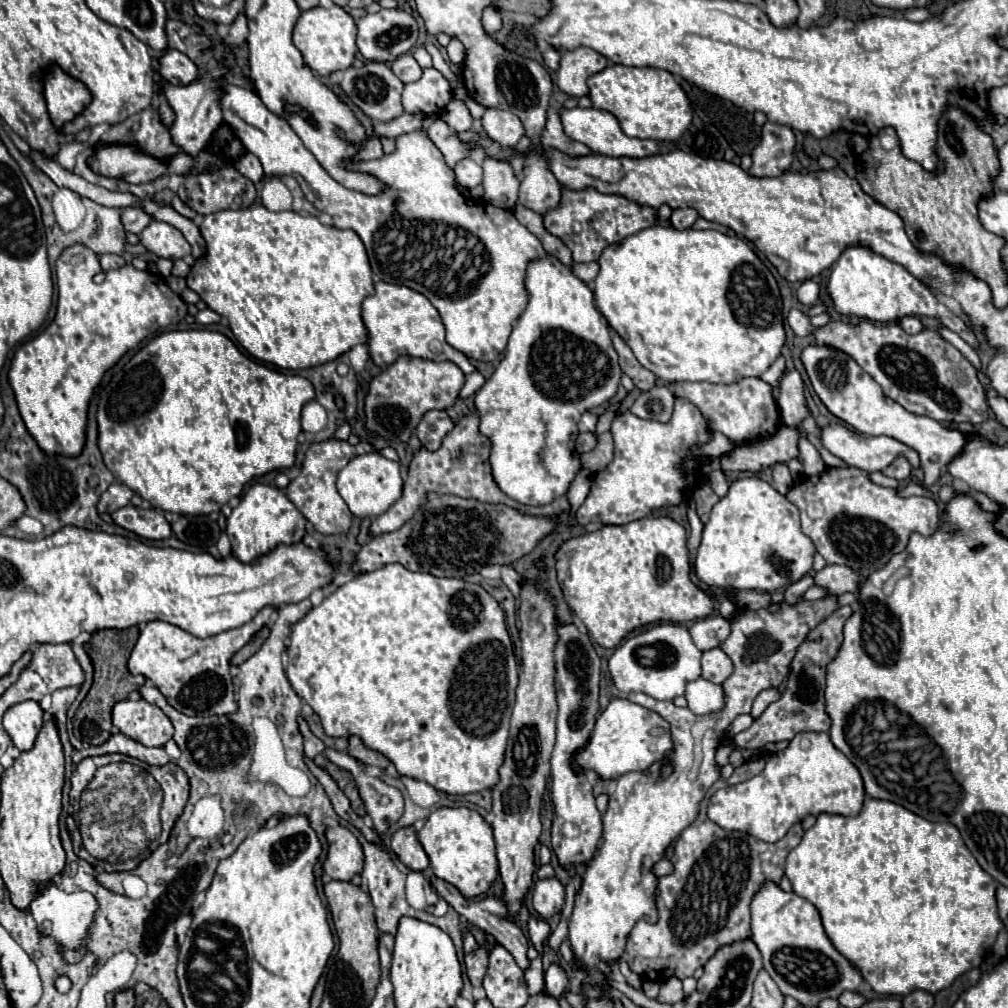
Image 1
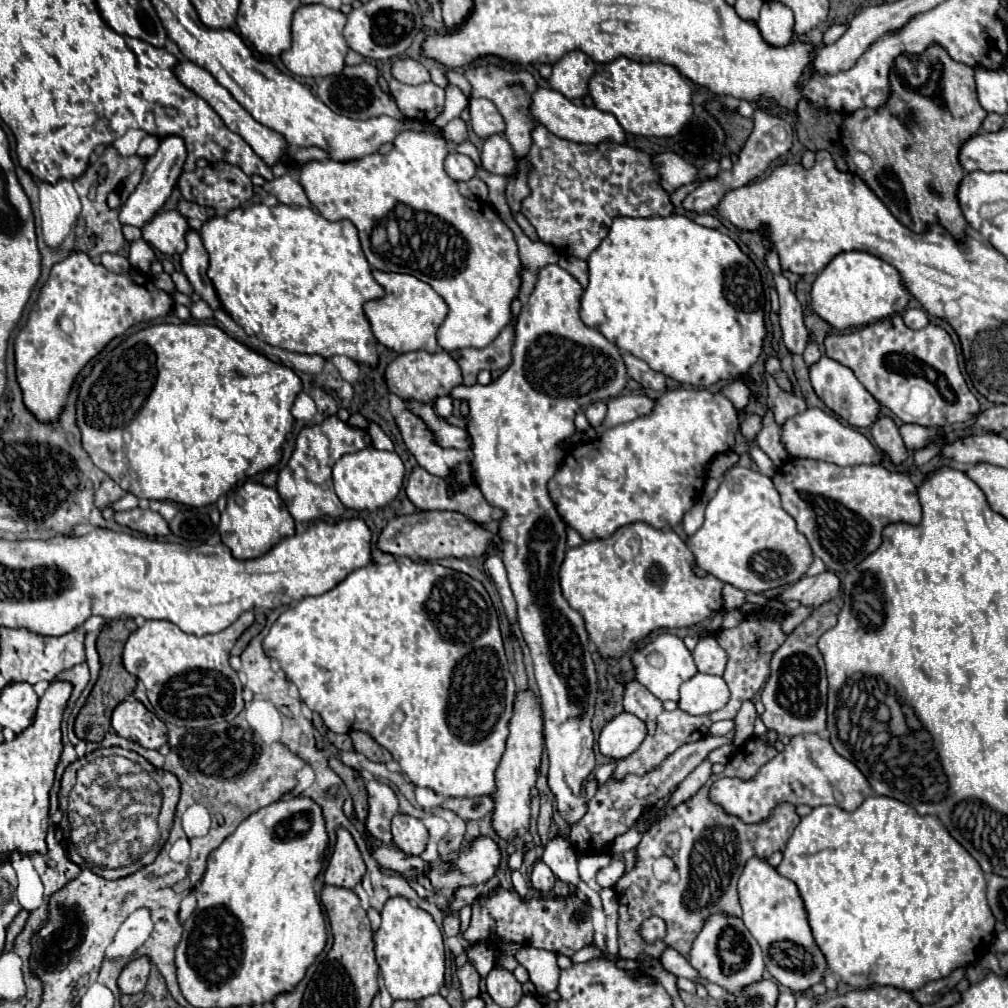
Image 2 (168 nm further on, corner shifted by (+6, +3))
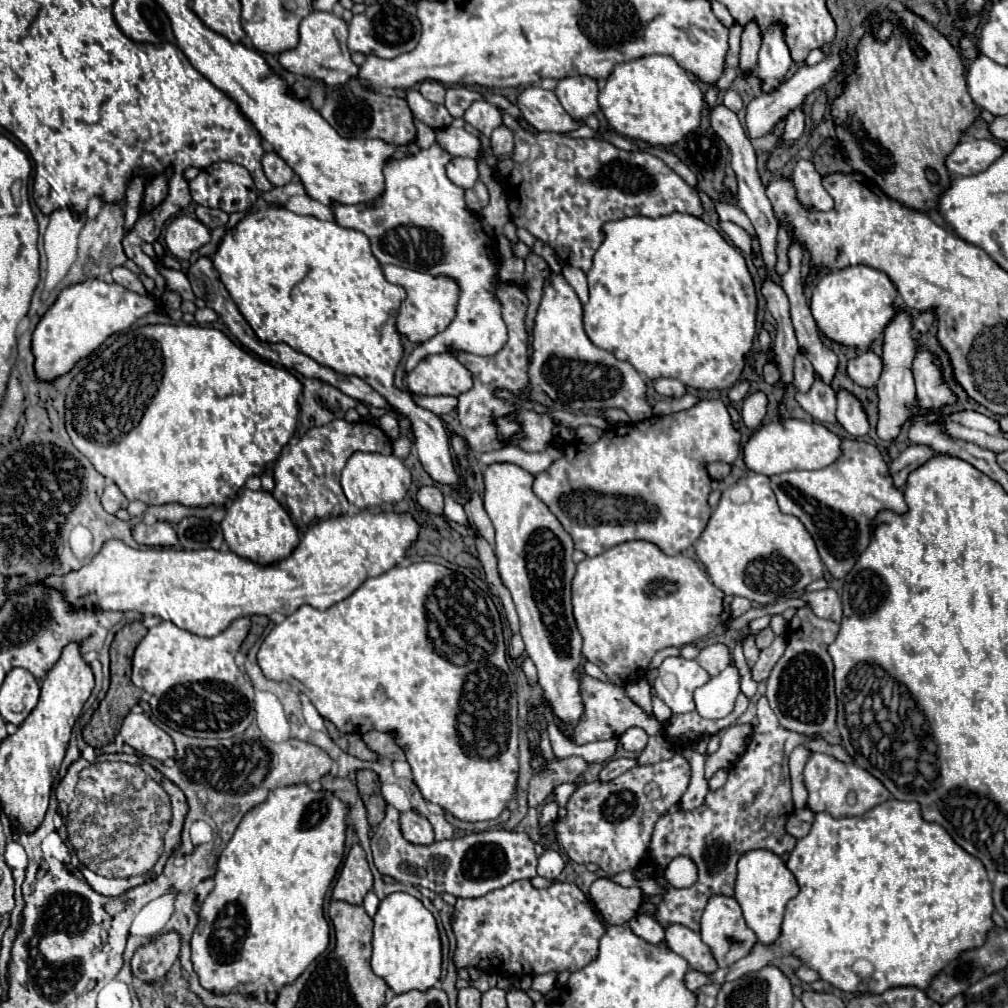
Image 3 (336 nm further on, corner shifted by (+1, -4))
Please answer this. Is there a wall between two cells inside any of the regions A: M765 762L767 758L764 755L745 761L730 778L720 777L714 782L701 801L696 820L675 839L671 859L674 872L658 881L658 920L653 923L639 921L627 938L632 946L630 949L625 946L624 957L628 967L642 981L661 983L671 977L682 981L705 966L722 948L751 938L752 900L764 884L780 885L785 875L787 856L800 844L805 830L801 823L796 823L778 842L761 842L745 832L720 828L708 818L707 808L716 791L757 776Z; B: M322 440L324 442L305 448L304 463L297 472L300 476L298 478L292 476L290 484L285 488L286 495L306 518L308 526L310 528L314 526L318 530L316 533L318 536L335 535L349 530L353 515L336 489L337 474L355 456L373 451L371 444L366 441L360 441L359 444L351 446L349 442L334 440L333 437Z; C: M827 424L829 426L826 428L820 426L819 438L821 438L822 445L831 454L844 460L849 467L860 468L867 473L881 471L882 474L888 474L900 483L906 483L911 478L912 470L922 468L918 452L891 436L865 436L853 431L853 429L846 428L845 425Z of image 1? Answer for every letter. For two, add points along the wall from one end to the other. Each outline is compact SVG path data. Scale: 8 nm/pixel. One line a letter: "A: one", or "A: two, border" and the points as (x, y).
A: one
B: one
C: two, border (913, 469), (902, 456), (898, 456), (881, 471)

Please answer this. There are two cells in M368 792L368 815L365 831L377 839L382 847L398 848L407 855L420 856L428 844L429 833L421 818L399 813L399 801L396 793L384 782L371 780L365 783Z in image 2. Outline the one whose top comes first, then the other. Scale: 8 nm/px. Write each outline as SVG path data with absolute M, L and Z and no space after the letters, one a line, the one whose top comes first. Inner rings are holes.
M371 780L365 783L368 792L368 815L365 831L377 839L382 847L397 848L391 832L391 821L398 813L396 793L384 782Z
M396 813L391 821L391 832L397 848L407 855L422 855L429 842L428 829L424 826L421 818Z

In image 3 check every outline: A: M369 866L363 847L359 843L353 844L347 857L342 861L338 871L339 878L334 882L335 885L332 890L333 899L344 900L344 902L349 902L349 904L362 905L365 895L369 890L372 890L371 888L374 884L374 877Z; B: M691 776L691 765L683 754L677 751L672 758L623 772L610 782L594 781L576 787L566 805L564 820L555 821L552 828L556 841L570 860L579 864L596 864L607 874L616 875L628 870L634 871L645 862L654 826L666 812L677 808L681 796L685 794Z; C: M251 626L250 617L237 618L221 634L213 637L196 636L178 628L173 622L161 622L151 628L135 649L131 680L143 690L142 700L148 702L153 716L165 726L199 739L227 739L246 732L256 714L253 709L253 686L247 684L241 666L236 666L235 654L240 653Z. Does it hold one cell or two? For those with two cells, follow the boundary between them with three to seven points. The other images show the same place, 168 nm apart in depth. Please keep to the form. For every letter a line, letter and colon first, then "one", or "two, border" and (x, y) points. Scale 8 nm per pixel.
A: one
B: one
C: one

